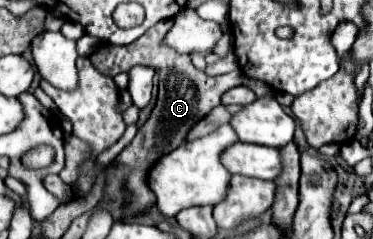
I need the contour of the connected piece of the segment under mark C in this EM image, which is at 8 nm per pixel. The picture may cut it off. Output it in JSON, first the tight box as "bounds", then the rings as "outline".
{"bounds":[90,20,242,220],"outline":[[[162,20],[156,26],[152,26],[144,36],[134,40],[128,46],[110,46],[106,42],[100,42],[98,48],[90,54],[90,62],[94,68],[102,74],[116,76],[120,72],[128,72],[128,66],[136,66],[138,58],[142,66],[150,66],[158,74],[158,90],[160,98],[150,114],[150,118],[144,122],[144,126],[136,132],[136,138],[122,150],[122,154],[116,158],[116,166],[110,166],[108,170],[108,186],[106,186],[106,196],[98,204],[98,208],[106,208],[112,212],[114,220],[128,218],[138,212],[146,212],[154,204],[154,194],[148,188],[146,176],[152,164],[176,150],[184,140],[188,130],[202,120],[212,108],[220,104],[220,96],[242,84],[242,72],[230,72],[224,76],[208,76],[204,70],[198,70],[192,62],[190,56],[178,54],[176,50],[170,50],[170,46],[162,46],[162,36],[168,34],[170,26],[174,26],[174,20]]]}

